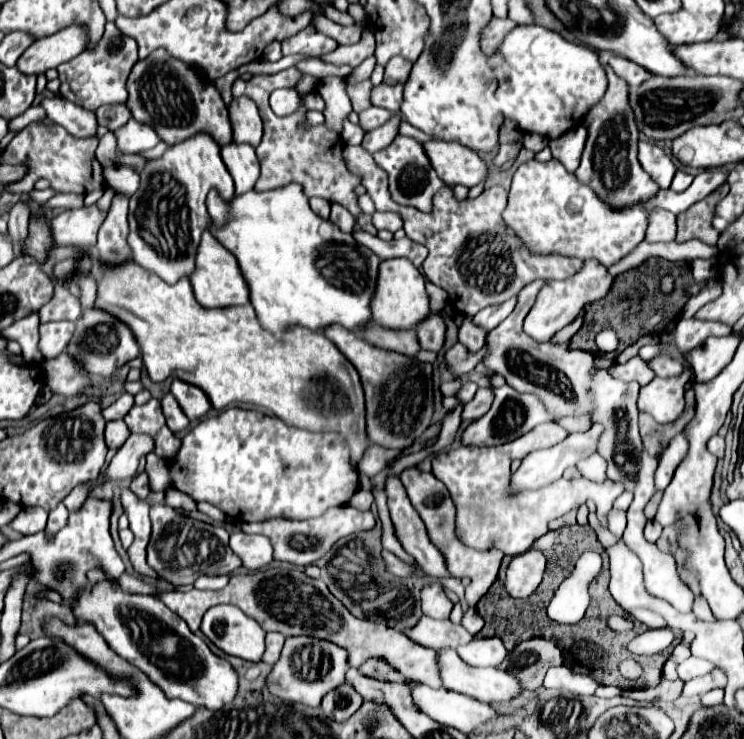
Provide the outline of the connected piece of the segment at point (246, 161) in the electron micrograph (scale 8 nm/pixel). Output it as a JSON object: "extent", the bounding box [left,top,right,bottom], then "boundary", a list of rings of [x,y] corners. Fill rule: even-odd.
{"extent":[222,143,260,195],"boundary":[[[230,143],[228,147],[222,147],[222,159],[236,183],[236,195],[252,191],[260,177],[260,163],[252,145]]]}

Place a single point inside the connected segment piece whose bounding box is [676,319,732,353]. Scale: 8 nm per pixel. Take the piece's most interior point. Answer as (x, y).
(688, 335)

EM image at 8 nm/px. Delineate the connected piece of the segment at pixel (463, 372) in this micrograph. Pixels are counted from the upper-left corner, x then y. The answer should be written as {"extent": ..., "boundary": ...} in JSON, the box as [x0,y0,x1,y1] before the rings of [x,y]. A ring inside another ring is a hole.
{"extent":[446,343,488,379],"boundary":[[[456,343],[452,349],[446,351],[446,363],[452,375],[458,379],[464,379],[482,359],[488,355],[488,345],[484,345],[480,351],[468,351],[462,343]]]}

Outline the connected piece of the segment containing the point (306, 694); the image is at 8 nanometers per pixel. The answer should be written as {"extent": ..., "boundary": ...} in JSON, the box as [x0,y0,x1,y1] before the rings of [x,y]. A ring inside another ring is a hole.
{"extent":[268,637,348,707],"boundary":[[[288,637],[280,661],[274,665],[272,673],[268,675],[268,689],[270,693],[284,697],[286,701],[318,707],[324,693],[344,683],[346,671],[348,671],[346,649],[316,637]]]}

